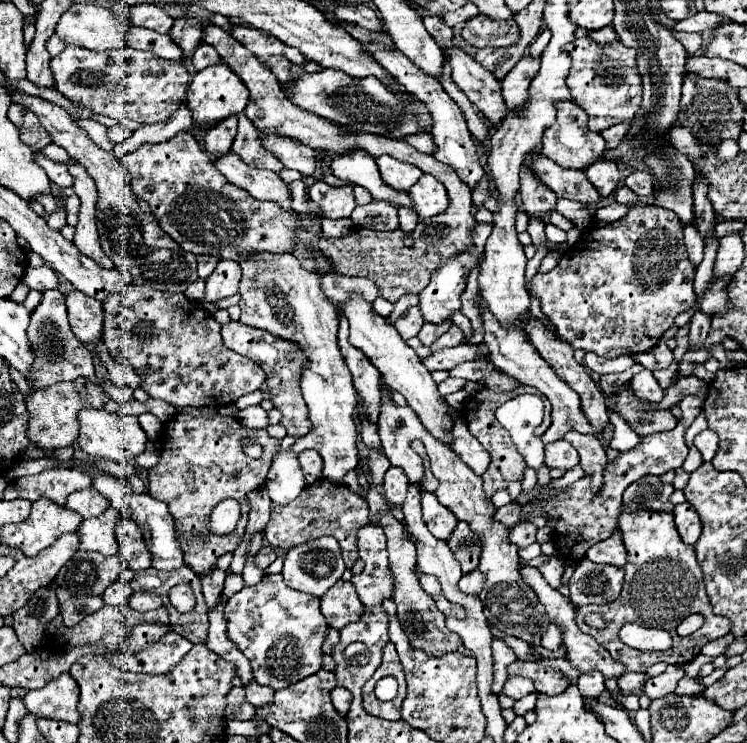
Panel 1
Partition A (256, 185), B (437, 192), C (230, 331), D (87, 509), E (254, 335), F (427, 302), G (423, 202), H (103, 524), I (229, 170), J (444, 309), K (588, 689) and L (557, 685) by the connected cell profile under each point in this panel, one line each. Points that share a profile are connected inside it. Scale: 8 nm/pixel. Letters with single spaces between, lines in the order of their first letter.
A I
B G
C E
D
F J
H
K
L

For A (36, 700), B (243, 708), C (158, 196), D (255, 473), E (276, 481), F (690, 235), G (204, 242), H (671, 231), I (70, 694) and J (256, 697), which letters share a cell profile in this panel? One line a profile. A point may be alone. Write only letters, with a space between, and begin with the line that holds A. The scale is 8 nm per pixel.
A I
B
C G
D
E
F
H
J

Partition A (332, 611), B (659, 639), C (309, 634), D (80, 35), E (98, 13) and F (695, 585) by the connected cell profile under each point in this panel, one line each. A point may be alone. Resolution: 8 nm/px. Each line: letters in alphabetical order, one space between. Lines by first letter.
A
B
C
D E
F

